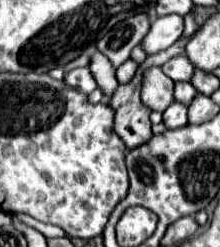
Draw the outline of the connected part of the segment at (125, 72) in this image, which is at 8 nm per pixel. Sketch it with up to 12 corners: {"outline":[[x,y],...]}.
{"outline":[[132,59],[116,69],[120,83],[132,81],[136,75],[136,65]]}

